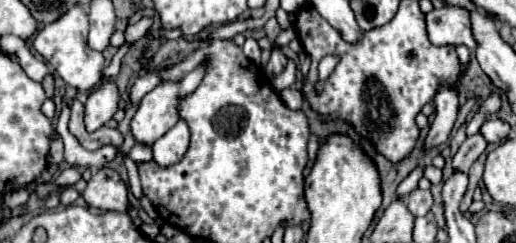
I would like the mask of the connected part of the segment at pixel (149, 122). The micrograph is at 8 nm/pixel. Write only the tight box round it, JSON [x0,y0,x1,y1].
[132,65,206,147]

